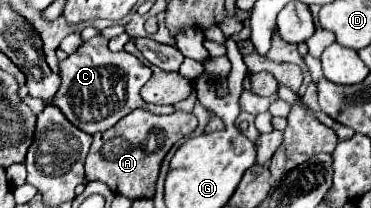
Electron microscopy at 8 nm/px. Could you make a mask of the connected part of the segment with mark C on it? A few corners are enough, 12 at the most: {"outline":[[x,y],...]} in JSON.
{"outline":[[98,33],[60,61],[52,103],[94,135],[134,109],[152,71]]}

